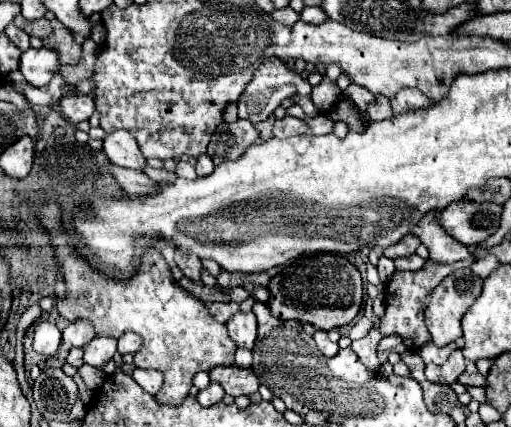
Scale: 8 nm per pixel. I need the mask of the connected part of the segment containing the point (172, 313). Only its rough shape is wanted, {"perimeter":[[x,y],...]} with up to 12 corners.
{"perimeter":[[27,200],[67,284],[57,300],[97,336],[143,338],[177,406],[237,346],[147,248],[129,280],[77,254],[55,200]]}

